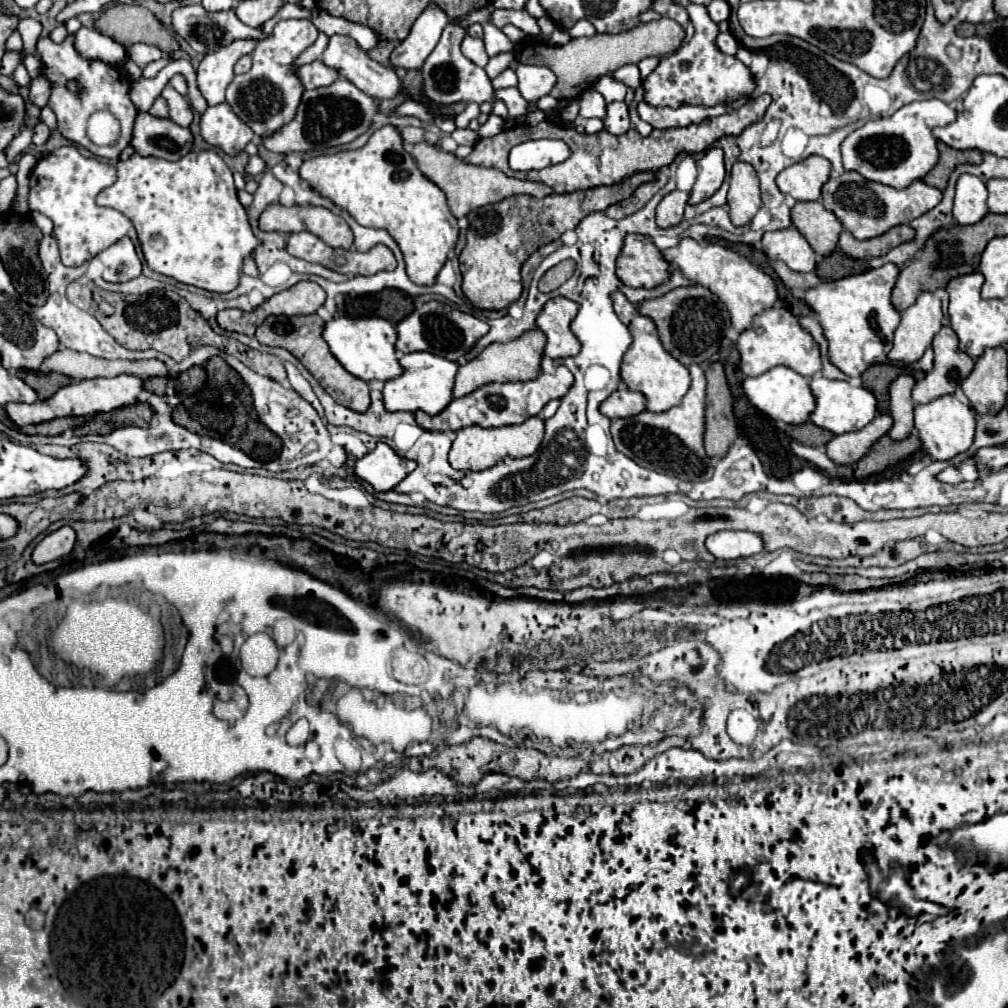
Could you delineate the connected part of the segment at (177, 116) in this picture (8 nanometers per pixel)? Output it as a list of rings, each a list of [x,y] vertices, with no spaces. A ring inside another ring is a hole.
[[[166,85],[166,89],[162,91],[162,97],[168,101],[168,109],[170,109],[170,119],[182,127],[189,127],[193,121],[194,113],[190,106],[190,101],[186,97],[182,97],[178,91],[174,91],[172,87]]]

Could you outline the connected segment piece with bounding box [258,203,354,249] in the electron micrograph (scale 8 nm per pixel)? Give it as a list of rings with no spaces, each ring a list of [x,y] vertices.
[[[272,203],[262,211],[258,225],[262,231],[280,233],[306,229],[332,249],[350,249],[354,241],[348,223],[324,207],[284,207],[280,203]]]

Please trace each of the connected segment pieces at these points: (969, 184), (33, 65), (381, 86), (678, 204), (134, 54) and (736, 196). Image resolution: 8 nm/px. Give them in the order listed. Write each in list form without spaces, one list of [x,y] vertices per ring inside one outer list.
[[[964,173],[958,177],[954,195],[954,219],[962,225],[974,225],[988,213],[986,183],[976,175]]]
[[[32,51],[30,55],[26,55],[24,63],[26,63],[26,69],[28,69],[30,77],[42,73],[42,69],[44,69],[44,65],[42,65],[42,61],[40,61],[40,57],[38,57],[38,51]]]
[[[332,35],[328,39],[328,45],[326,45],[320,61],[326,67],[336,69],[340,75],[344,75],[348,81],[352,81],[360,91],[364,91],[366,95],[370,95],[374,99],[392,99],[392,97],[396,97],[396,93],[404,93],[402,81],[396,75],[396,71],[388,69],[388,67],[382,67],[380,63],[372,61],[366,55],[366,51],[362,51],[358,47],[358,43],[354,43],[354,39],[346,39],[346,35]]]
[[[672,191],[668,193],[656,207],[656,225],[666,229],[666,227],[674,227],[682,221],[684,215],[684,207],[688,203],[688,193],[684,191]]]
[[[138,43],[138,45],[128,47],[128,59],[132,59],[138,67],[146,67],[148,63],[158,61],[160,57],[162,57],[162,51],[158,47],[152,47],[152,45]]]
[[[736,161],[730,171],[730,189],[728,189],[728,207],[730,219],[736,227],[748,225],[752,217],[758,213],[760,189],[758,189],[758,175],[752,165]]]

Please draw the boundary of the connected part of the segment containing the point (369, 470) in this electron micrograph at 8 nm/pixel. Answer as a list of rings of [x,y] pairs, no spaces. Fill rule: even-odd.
[[[376,443],[372,451],[356,459],[354,463],[354,473],[366,483],[370,483],[374,491],[394,489],[414,469],[414,461],[396,455],[386,443]]]

